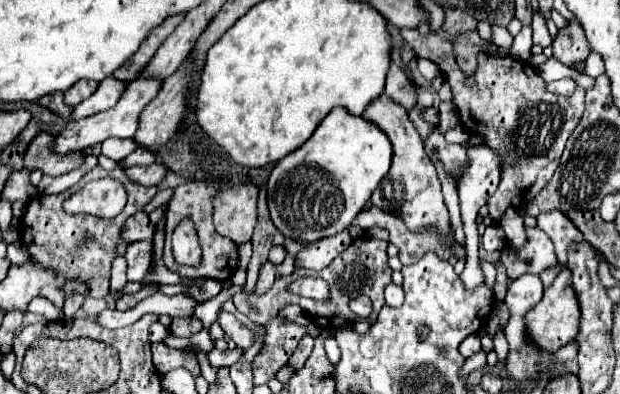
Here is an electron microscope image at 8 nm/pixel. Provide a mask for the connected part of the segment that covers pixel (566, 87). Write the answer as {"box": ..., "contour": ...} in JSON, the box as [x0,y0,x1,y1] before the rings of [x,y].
{"box":[546,77,576,97],"contour":[[[566,77],[566,79],[560,79],[560,81],[548,83],[546,87],[548,87],[548,91],[552,91],[552,93],[558,93],[558,95],[568,97],[568,95],[572,95],[572,91],[576,89],[576,83],[574,83],[574,79]]]}

